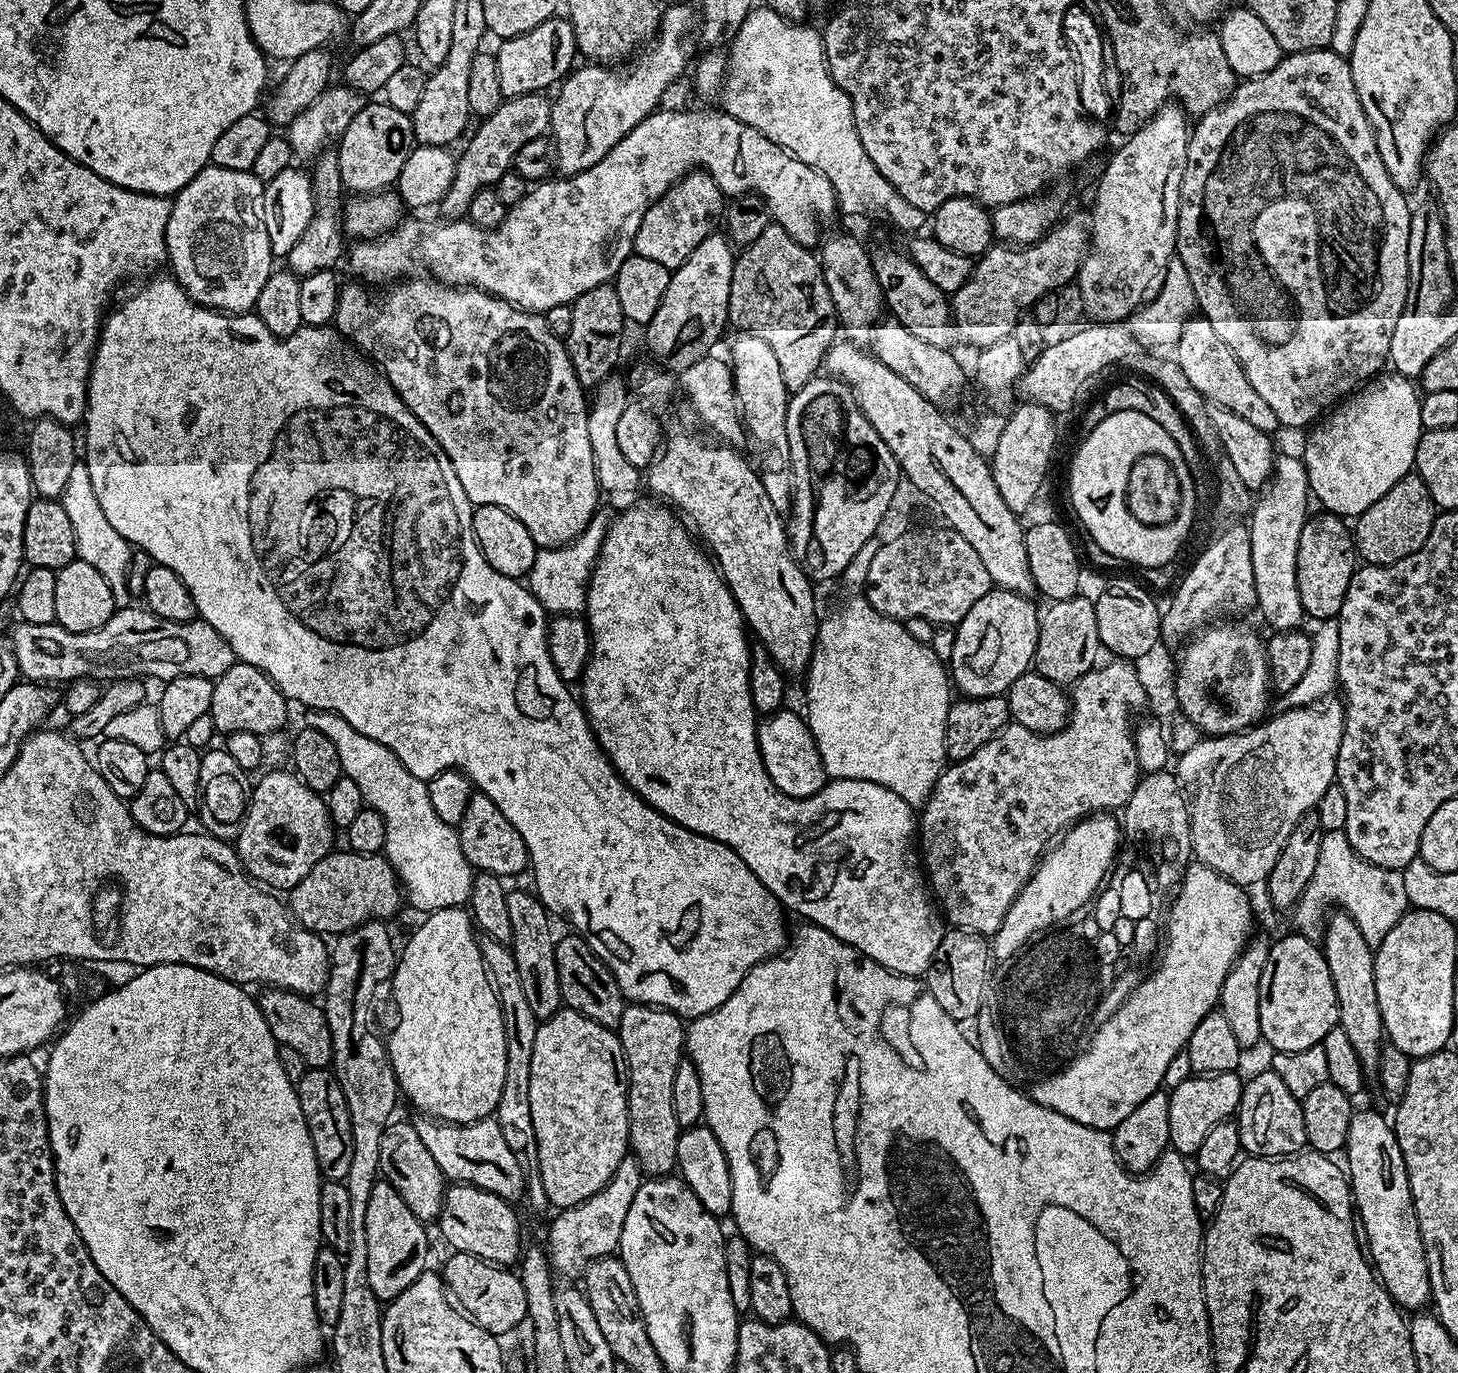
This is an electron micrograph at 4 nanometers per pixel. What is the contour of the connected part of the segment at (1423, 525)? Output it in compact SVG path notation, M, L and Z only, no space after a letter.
M1409 474L1394 482L1378 502L1355 517L1354 539L1356 555L1364 564L1393 564L1410 554L1417 552L1430 538L1430 530L1434 526L1438 509L1434 498L1430 498L1430 490L1426 490L1426 482L1415 474Z

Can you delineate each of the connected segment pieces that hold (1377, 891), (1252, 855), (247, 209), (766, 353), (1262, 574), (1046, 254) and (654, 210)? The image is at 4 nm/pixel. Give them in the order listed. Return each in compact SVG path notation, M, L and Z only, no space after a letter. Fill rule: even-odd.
M1343 829L1325 832L1314 875L1303 891L1302 898L1292 909L1293 929L1308 940L1319 941L1323 937L1330 908L1342 909L1354 918L1368 944L1373 948L1379 947L1386 934L1410 908L1401 871L1366 862L1350 846Z
M1325 698L1317 703L1309 704L1306 708L1288 708L1280 712L1276 717L1265 719L1263 722L1231 736L1208 736L1200 738L1197 744L1192 744L1180 756L1180 772L1178 779L1186 793L1188 801L1188 821L1190 822L1190 834L1192 835L1192 850L1195 859L1201 864L1210 866L1218 874L1222 874L1228 880L1241 886L1248 884L1263 885L1267 881L1270 870L1274 870L1274 862L1278 862L1278 854L1286 846L1286 838L1290 838L1290 830L1298 826L1298 822L1309 815L1315 809L1316 804L1326 794L1326 790L1336 779L1336 763L1338 762L1338 746L1342 746L1342 734L1344 733L1344 705L1339 699Z
M209 166L176 193L164 235L164 244L168 248L166 260L169 265L172 263L171 275L194 303L229 314L248 314L255 309L258 293L262 286L266 286L266 278L270 278L274 270L270 234L266 234L264 185L265 181L257 178L252 171Z
M740 332L737 337L732 344L730 363L746 436L749 441L752 439L756 443L756 448L760 451L758 468L763 473L766 495L774 505L774 510L788 514L792 510L792 459L786 434L786 410L790 393L782 378L782 366L778 366L778 358L774 358L774 350L770 350L762 338L751 336L748 332Z
M1277 455L1272 466L1272 476L1264 485L1259 496L1260 501L1257 499L1251 505L1250 523L1247 525L1250 538L1250 562L1254 566L1255 607L1260 608L1265 622L1270 626L1269 629L1291 632L1299 629L1303 625L1300 623L1306 620L1302 598L1298 594L1298 538L1302 538L1302 526L1310 515L1310 509L1308 509L1310 489L1303 459L1299 455Z
M1072 216L1061 219L1038 242L1023 246L993 246L975 261L972 276L957 292L951 293L950 311L953 321L958 328L958 336L961 341L973 344L976 350L991 346L1000 339L1011 337L1021 318L1031 309L1038 298L1055 293L1056 288L1064 288L1068 283L1075 281L1080 275L1080 264L1084 260L1084 254L1088 250L1090 228L1080 216Z
M693 170L680 179L677 184L666 190L646 210L642 226L636 235L635 255L651 258L653 262L662 262L669 270L675 270L690 258L690 254L708 236L717 231L715 220L721 219L726 208L723 190L714 182L714 178L703 170Z

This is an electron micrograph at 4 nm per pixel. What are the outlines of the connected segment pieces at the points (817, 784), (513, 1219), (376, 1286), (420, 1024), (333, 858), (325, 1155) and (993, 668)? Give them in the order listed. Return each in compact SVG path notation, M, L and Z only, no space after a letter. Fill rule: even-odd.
M788 711L773 712L759 721L756 737L762 762L766 766L766 774L770 774L770 782L774 782L774 786L782 790L785 797L810 798L824 788L830 777L818 754L818 746L807 719L801 713L799 716L796 712Z
M453 1183L444 1193L438 1217L440 1236L449 1244L449 1249L476 1256L490 1264L515 1265L521 1257L522 1243L520 1220L512 1208L515 1207L498 1194L490 1194L469 1184Z
M377 1179L374 1190L370 1190L370 1202L366 1202L366 1247L369 1255L369 1276L371 1289L381 1302L398 1298L410 1282L414 1282L429 1267L428 1264L428 1232L425 1221L411 1212L410 1206L402 1202L402 1194L394 1190L387 1180Z
M463 907L447 908L437 912L427 913L424 920L416 928L416 933L408 940L408 945L402 948L396 962L396 972L392 976L391 1003L396 1003L396 1025L392 1033L387 1033L388 1057L396 1075L399 1091L416 1107L417 1113L431 1116L437 1120L445 1120L447 1124L473 1124L479 1120L489 1119L495 1113L502 1093L502 1084L506 1073L506 1036L503 1034L502 1012L499 1010L499 1000L496 990L484 969L483 956L480 953L480 941L474 931L474 920Z
M351 850L343 851L329 852L326 858L322 858L314 866L314 870L310 870L310 874L306 874L306 878L302 878L302 882L298 882L298 886L294 886L287 893L286 907L288 911L291 912L293 920L306 930L317 934L329 934L328 932L339 934L349 932L351 928L357 928L367 920L388 922L391 921L391 916L399 910L400 904L402 905L400 881L396 879L396 872L392 869L392 864L387 856L358 854Z
M308 1068L300 1081L295 1083L298 1102L310 1130L310 1142L314 1142L314 1154L318 1158L320 1175L324 1180L343 1182L350 1174L350 1161L354 1154L354 1142L350 1134L350 1114L342 1086L336 1073L328 1068Z
M996 588L978 598L970 606L970 614L955 625L950 680L961 697L1005 695L1008 687L1033 667L1041 613L1032 602L1027 596Z

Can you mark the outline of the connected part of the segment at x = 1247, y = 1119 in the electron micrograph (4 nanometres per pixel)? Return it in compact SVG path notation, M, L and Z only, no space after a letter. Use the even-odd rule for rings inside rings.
M1264 1070L1257 1076L1243 1081L1244 1089L1240 1095L1238 1109L1238 1123L1240 1126L1240 1146L1252 1158L1287 1158L1305 1151L1308 1139L1306 1138L1306 1122L1302 1122L1302 1106L1300 1101L1290 1094L1290 1089L1284 1085L1282 1078L1270 1070Z

